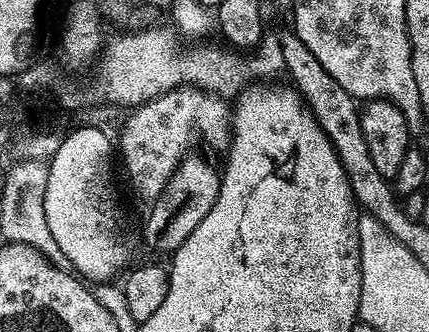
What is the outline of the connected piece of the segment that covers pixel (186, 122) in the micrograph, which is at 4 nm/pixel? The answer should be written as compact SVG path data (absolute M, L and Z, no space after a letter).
M182 86L176 88L176 90L171 90L168 93L161 95L157 99L153 99L145 104L142 104L142 106L136 107L130 114L132 115L128 118L127 122L124 124L120 138L117 138L117 146L119 149L120 159L122 156L125 168L127 170L127 174L134 188L141 195L147 197L147 200L154 199L165 188L165 184L169 180L170 174L173 173L174 170L177 168L179 160L184 155L184 152L188 149L186 148L186 146L195 130L199 130L200 134L207 141L213 144L221 144L221 145L224 145L228 141L228 137L231 132L231 112L230 109L228 108L228 105L222 99L214 95L207 94L194 86Z

